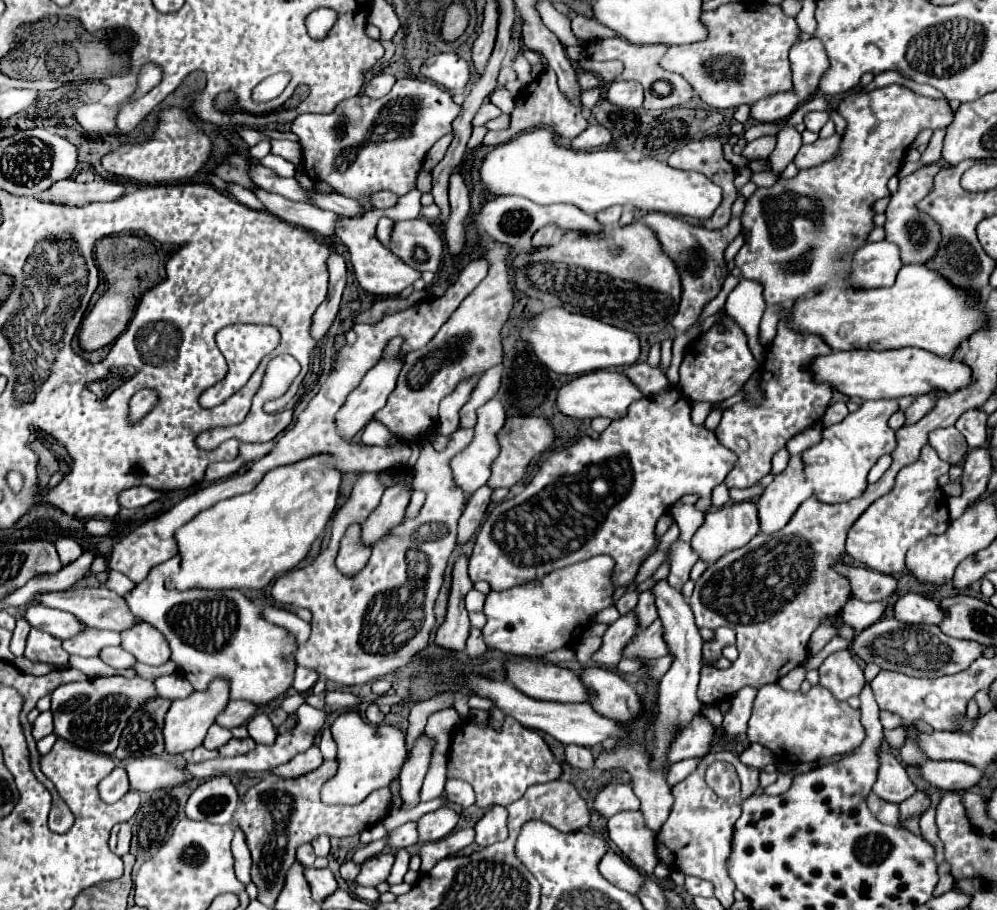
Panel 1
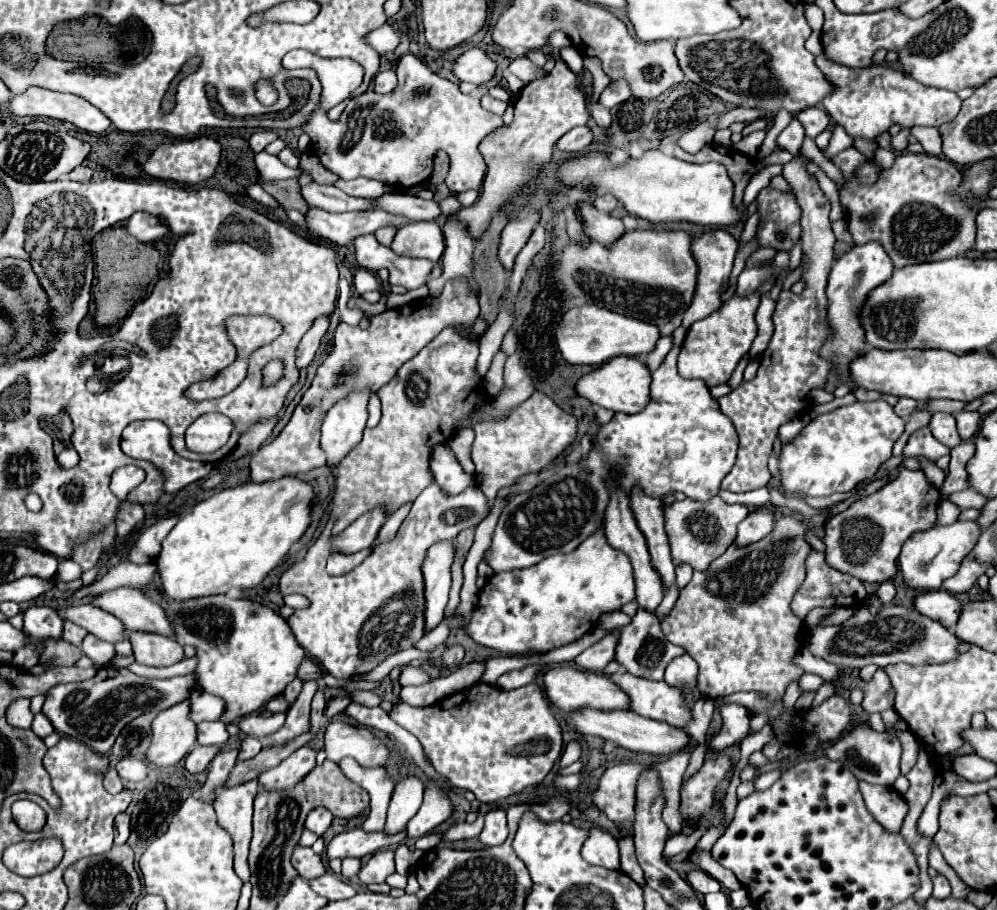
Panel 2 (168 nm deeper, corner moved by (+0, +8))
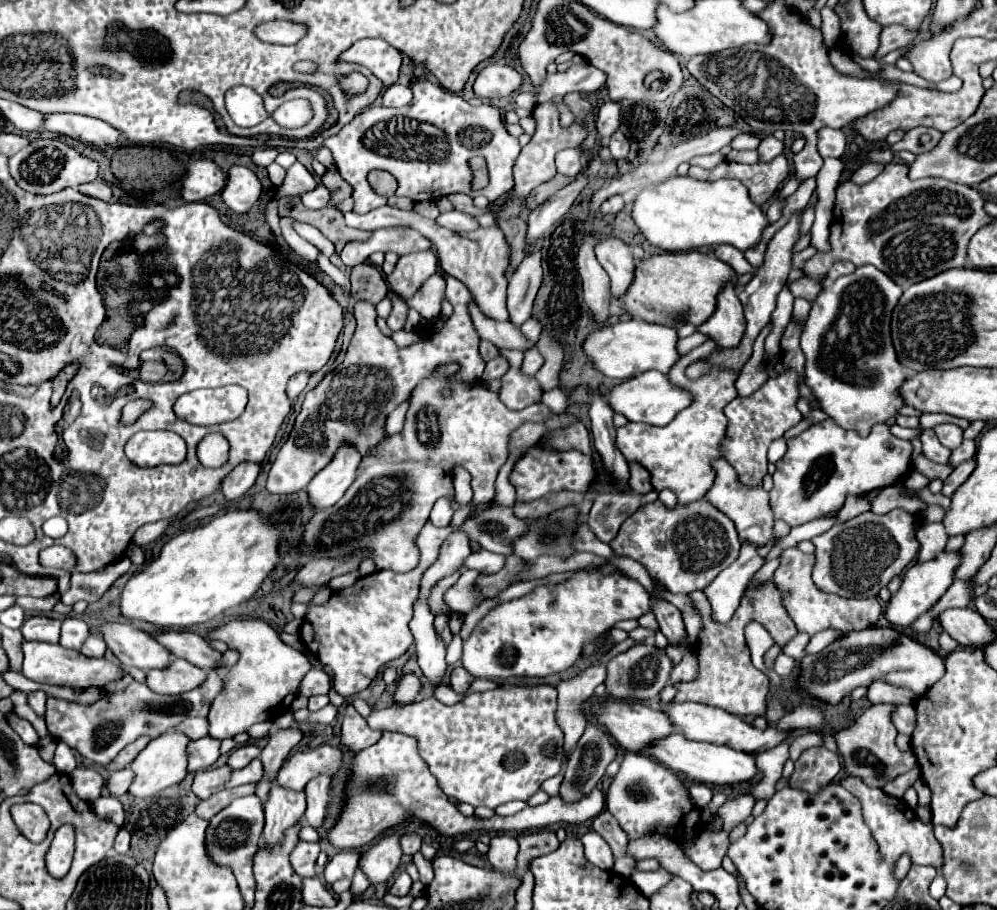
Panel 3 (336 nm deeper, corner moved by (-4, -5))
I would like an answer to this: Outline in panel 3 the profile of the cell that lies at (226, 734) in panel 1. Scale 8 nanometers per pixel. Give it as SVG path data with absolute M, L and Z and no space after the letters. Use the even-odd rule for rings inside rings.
M201 737L187 745L187 771L197 773L209 769L219 759L219 741L213 737Z

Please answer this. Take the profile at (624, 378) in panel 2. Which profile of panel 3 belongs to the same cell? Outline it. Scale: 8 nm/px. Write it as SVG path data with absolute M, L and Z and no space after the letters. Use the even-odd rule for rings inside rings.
M645 371L643 375L637 375L617 387L613 387L613 391L609 393L607 399L613 407L613 411L623 413L629 421L641 421L641 423L663 427L663 425L671 423L679 411L683 411L687 405L691 405L693 395L687 389L673 385L665 373Z

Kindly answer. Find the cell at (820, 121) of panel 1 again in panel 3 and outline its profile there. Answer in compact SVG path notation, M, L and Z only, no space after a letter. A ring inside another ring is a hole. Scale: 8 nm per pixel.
M825 127L823 131L819 131L819 153L821 157L843 157L847 147L847 139L843 135L843 131L839 129L829 129Z

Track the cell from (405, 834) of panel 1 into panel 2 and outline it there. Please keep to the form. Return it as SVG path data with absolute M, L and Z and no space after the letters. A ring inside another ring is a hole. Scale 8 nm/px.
M355 828L343 834L337 834L329 846L327 856L329 858L347 858L347 856L367 856L375 854L381 848L393 848L399 846L407 838L407 830L401 830L399 834L383 834L381 832L365 832L363 828Z

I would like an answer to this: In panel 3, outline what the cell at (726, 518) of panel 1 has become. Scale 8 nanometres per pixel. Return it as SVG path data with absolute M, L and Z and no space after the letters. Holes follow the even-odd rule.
M659 499L647 503L621 525L619 535L609 545L617 557L639 561L651 579L657 579L667 591L685 595L705 589L719 571L739 557L741 549L735 523L705 499L685 507L677 503L673 509L667 509Z

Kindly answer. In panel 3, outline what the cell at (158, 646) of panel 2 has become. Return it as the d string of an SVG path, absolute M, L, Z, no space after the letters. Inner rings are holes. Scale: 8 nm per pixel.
M173 659L173 663L163 671L153 669L147 673L147 685L151 687L151 691L161 695L187 693L199 687L203 679L207 679L207 673L183 659Z

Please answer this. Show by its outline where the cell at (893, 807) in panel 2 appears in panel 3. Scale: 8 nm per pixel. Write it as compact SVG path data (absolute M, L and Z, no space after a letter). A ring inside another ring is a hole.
M845 777L839 783L861 801L863 819L865 819L867 827L871 829L871 835L877 841L881 855L887 861L895 863L901 855L907 853L911 857L911 863L915 863L915 865L941 867L943 855L941 855L941 845L933 835L933 825L931 823L921 823L915 817L915 811L905 805L905 801L889 797L887 793L883 793L877 787L867 787L861 779L855 779L855 777Z

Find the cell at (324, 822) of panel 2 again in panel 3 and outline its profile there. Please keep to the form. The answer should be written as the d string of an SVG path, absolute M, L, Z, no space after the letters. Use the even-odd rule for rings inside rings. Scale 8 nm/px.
M317 775L305 787L305 795L307 795L305 821L315 829L323 823L323 817L325 817L325 811L329 805L329 795L327 795L329 783L331 783L329 775Z

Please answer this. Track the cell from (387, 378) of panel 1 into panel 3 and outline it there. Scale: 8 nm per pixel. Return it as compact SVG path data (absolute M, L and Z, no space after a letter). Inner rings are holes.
M341 445L333 461L325 469L321 469L307 485L311 507L315 507L317 511L333 507L333 503L339 501L347 487L353 483L359 463L361 455L355 451L355 447Z

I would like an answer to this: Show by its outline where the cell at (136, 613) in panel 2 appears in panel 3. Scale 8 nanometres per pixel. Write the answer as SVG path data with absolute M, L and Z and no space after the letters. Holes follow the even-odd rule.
M167 631L155 635L159 643L163 643L175 657L181 657L201 669L219 669L221 653L215 651L209 641L191 631Z

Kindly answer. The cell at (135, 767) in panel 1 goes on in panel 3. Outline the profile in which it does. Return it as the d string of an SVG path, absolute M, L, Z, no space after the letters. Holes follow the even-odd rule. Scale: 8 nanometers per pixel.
M123 769L123 771L111 773L109 779L107 779L107 783L105 783L105 787L107 787L107 791L109 791L111 795L121 797L121 795L125 795L125 791L129 789L131 781L133 781L133 771L131 771L131 769Z

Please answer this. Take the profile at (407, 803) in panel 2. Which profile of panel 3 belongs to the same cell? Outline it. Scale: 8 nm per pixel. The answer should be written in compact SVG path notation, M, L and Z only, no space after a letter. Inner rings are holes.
M389 835L379 839L379 843L367 847L365 853L361 851L359 869L365 873L371 885L387 883L397 871L401 855L403 853L399 847L399 835Z

